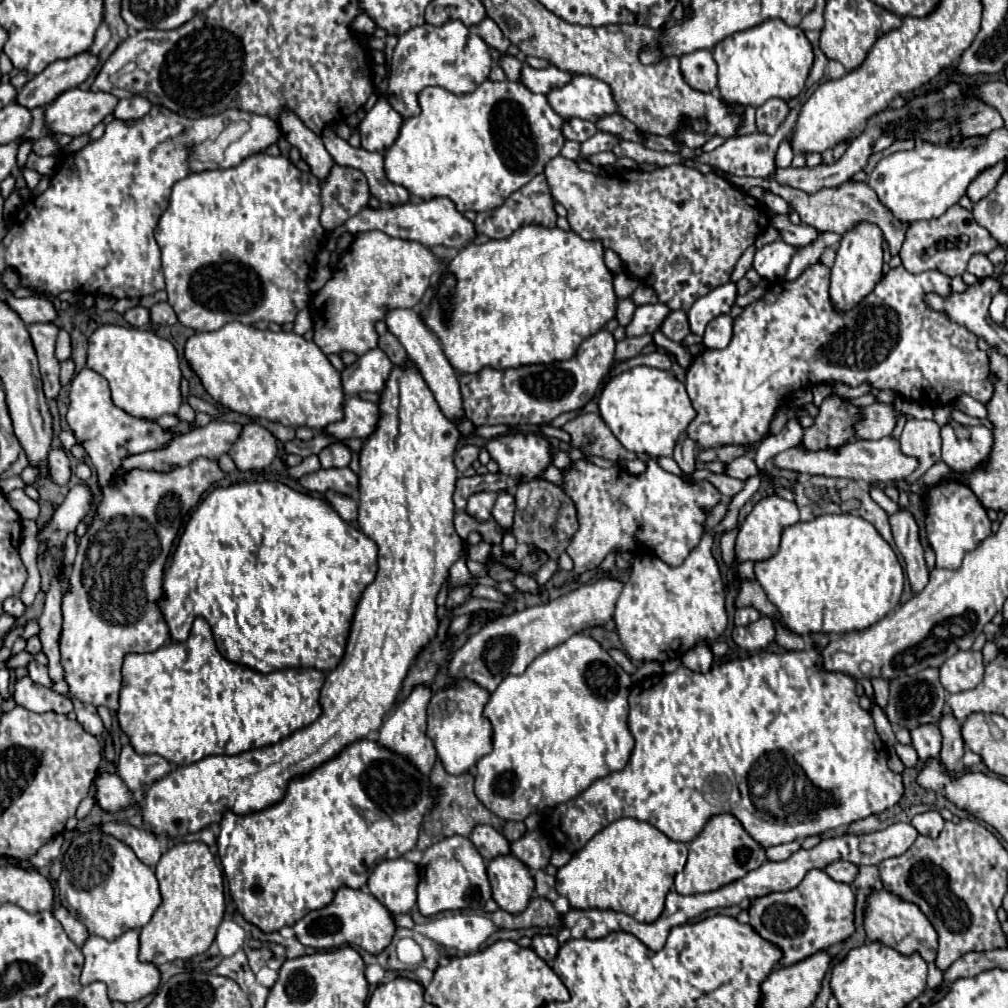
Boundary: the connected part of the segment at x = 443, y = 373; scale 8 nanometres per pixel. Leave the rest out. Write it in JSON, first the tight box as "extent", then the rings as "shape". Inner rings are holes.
{"extent":[385,310,465,424],"shape":[[[387,310],[385,312],[385,324],[389,328],[391,334],[395,334],[399,338],[399,342],[405,346],[409,358],[417,364],[419,372],[423,374],[425,382],[429,384],[429,388],[435,394],[435,400],[441,408],[441,412],[453,420],[455,424],[465,420],[465,410],[461,406],[461,392],[459,392],[459,382],[457,382],[457,374],[453,370],[453,366],[449,364],[449,360],[445,358],[445,352],[441,350],[441,342],[437,342],[437,336],[425,326],[425,322],[421,320],[421,316],[415,310]]]}

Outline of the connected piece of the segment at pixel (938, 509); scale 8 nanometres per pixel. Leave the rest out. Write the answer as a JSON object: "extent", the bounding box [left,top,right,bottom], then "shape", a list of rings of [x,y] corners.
{"extent":[925,480,991,570],"shape":[[[953,480],[939,482],[937,486],[925,492],[925,500],[927,500],[925,532],[927,532],[929,544],[933,540],[937,568],[957,570],[963,562],[963,556],[991,534],[991,520],[985,508],[981,506],[981,502],[977,500],[977,496],[971,492],[971,488],[961,482],[953,482]]]}

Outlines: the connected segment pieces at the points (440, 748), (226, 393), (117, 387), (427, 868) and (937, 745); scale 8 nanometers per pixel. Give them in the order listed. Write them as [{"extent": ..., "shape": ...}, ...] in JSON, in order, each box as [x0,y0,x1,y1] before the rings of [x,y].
[{"extent":[427,682,491,774],"shape":[[[455,682],[433,694],[427,706],[427,736],[433,740],[437,756],[449,774],[463,774],[491,750],[491,724],[483,718],[489,692],[475,682]]]},{"extent":[185,322,345,430],"shape":[[[229,322],[221,330],[197,332],[189,336],[185,342],[185,358],[191,370],[199,376],[207,394],[233,412],[261,416],[293,428],[309,426],[313,430],[323,430],[329,422],[341,420],[341,404],[345,394],[341,388],[339,372],[331,366],[315,342],[305,340],[295,332],[271,332],[245,326],[241,322]]]},{"extent":[87,324,181,420],"shape":[[[105,324],[89,338],[87,366],[99,372],[111,388],[113,404],[135,418],[157,420],[163,414],[177,414],[181,398],[179,358],[171,342],[137,328]]]},{"extent":[417,836,491,916],"shape":[[[449,836],[441,842],[435,842],[423,852],[417,884],[417,906],[423,916],[435,916],[447,910],[481,912],[489,898],[491,886],[485,872],[485,860],[469,838]]]},{"extent":[911,724,941,760],"shape":[[[925,724],[917,726],[917,730],[911,730],[911,746],[917,750],[919,760],[937,756],[941,750],[941,732],[937,724]]]}]

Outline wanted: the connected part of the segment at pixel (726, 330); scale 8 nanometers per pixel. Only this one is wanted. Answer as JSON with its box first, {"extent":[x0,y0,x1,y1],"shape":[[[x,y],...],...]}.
{"extent":[703,314,733,348],"shape":[[[721,314],[709,322],[703,334],[703,344],[707,348],[725,348],[731,342],[731,336],[733,336],[733,320],[731,316]]]}

